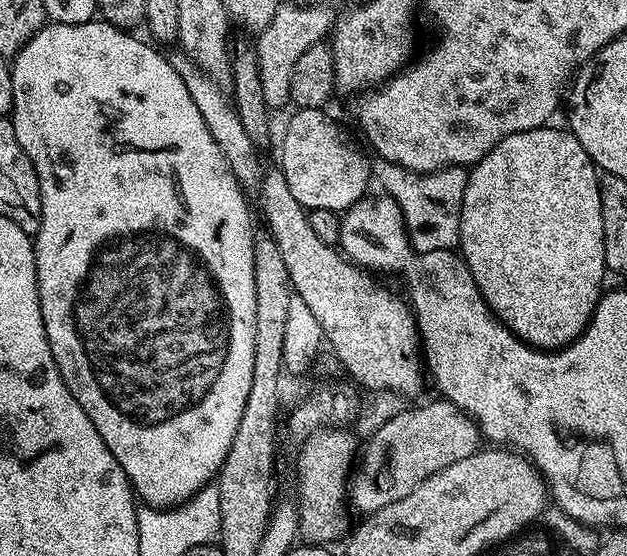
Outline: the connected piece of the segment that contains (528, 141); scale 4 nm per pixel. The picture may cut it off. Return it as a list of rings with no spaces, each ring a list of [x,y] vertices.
[[[552,125],[535,127],[522,133],[508,135],[502,141],[486,153],[477,163],[471,164],[466,181],[466,193],[462,197],[462,217],[460,218],[460,246],[459,254],[464,264],[470,269],[486,305],[494,312],[496,318],[505,327],[511,327],[513,333],[532,347],[538,347],[541,351],[558,351],[562,347],[579,337],[588,327],[596,312],[596,303],[600,300],[602,288],[605,286],[604,275],[604,234],[602,233],[602,197],[600,196],[600,175],[598,168],[592,159],[582,149],[578,137],[574,137],[571,130],[555,131]]]

